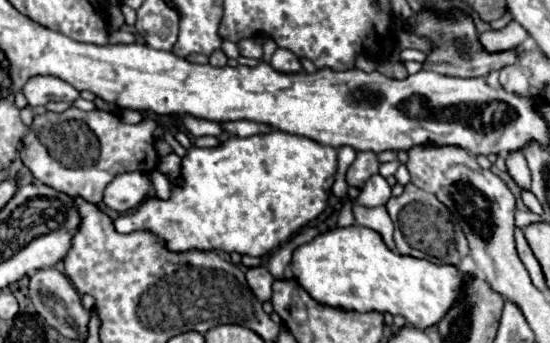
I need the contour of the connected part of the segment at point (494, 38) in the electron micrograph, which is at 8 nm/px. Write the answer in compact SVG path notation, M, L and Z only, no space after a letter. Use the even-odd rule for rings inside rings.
M511 20L501 30L489 30L479 36L479 40L487 52L501 52L501 50L517 48L525 38L527 38L525 28L521 24L517 24L515 20Z

